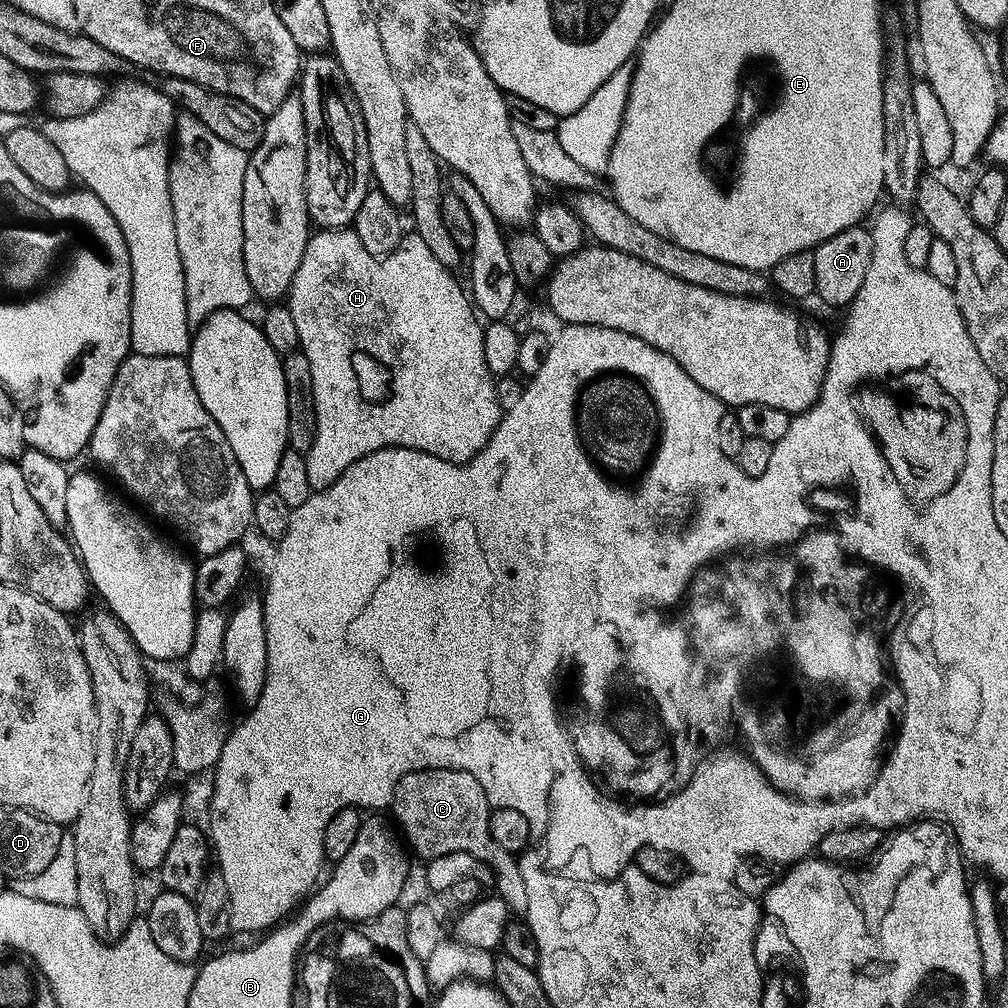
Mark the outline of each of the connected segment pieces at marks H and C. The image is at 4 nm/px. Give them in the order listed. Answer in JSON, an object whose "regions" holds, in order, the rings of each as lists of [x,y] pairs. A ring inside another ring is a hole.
{"regions":[[[[330,228],[313,231],[309,235],[302,262],[298,266],[298,274],[294,274],[294,282],[288,288],[286,306],[298,329],[299,351],[304,353],[306,362],[310,362],[316,411],[316,437],[314,446],[310,446],[306,453],[306,474],[310,478],[313,492],[320,492],[323,488],[331,486],[350,465],[358,462],[358,458],[383,448],[413,448],[419,452],[434,454],[446,462],[465,464],[467,460],[473,460],[488,444],[488,439],[496,433],[502,409],[496,397],[496,380],[487,368],[486,357],[483,354],[482,320],[465,285],[463,288],[452,276],[455,276],[453,269],[442,266],[442,262],[438,262],[438,258],[430,254],[430,246],[426,246],[426,242],[422,242],[422,238],[415,234],[405,234],[395,252],[383,258],[371,256],[362,246],[362,242],[358,242],[355,230]]],[[[427,768],[406,774],[394,790],[390,812],[396,815],[406,844],[408,839],[407,847],[424,856],[425,861],[442,854],[470,854],[492,871],[495,895],[501,896],[513,913],[527,913],[526,881],[522,879],[519,859],[494,842],[494,832],[490,830],[493,809],[482,790],[482,782],[474,774],[449,768]]]]}

